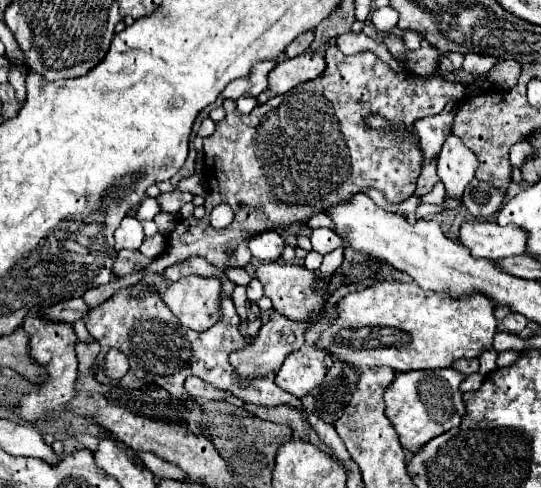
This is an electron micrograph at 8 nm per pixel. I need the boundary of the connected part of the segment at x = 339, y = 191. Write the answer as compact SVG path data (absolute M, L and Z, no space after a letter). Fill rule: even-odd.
M330 45L326 49L326 71L320 75L320 79L312 79L308 83L302 83L300 87L270 99L264 105L256 105L248 115L242 115L236 109L236 101L226 99L224 111L226 117L216 123L216 131L204 139L204 183L208 187L206 195L206 217L204 219L180 219L174 231L168 235L164 253L152 261L144 271L142 279L130 287L130 295L140 295L144 289L156 291L162 299L166 299L166 305L170 311L178 317L178 321L194 331L206 331L220 319L220 307L182 307L182 301L178 297L178 287L174 283L168 283L162 277L162 271L178 261L184 261L190 255L202 255L218 269L230 269L230 267L246 267L250 263L250 251L246 247L246 241L252 235L274 231L274 229L286 229L292 223L308 223L308 219L320 211L328 211L330 207L344 203L352 199L356 193L364 193L366 189L378 189L384 193L388 203L402 203L404 199L414 195L416 179L420 175L422 167L422 151L416 145L418 137L412 131L414 121L432 117L442 113L446 103L460 101L466 97L474 97L482 92L482 89L474 85L456 87L456 83L448 83L440 77L416 77L408 71L394 73L388 63L380 61L374 53L358 53L358 55L344 55L336 45ZM370 115L382 115L388 125L384 129L374 131L366 123ZM226 203L234 211L234 221L226 229L214 229L208 221L210 211Z

